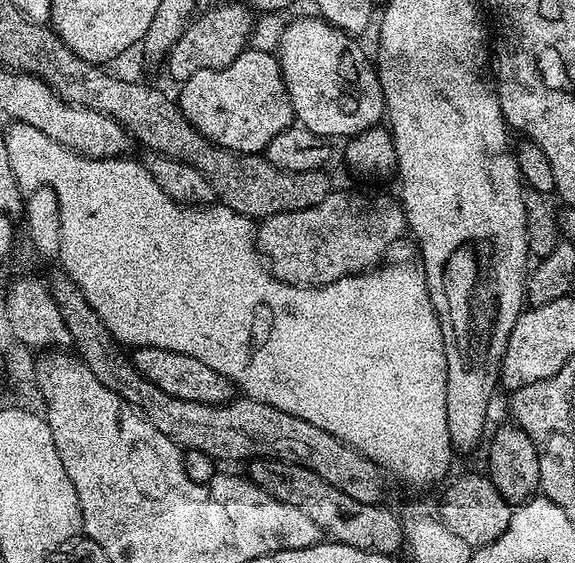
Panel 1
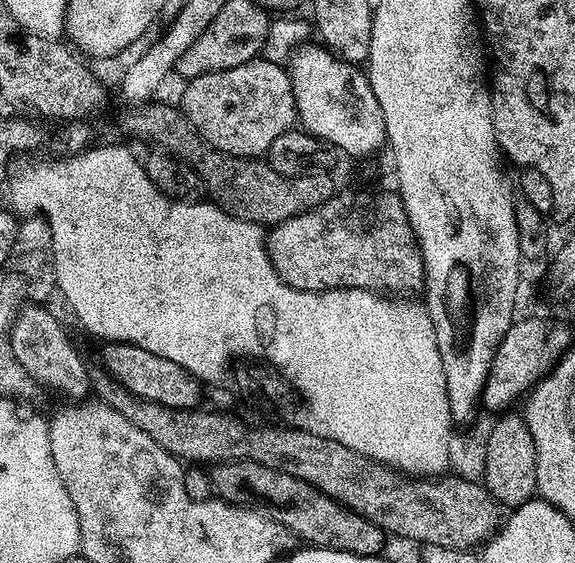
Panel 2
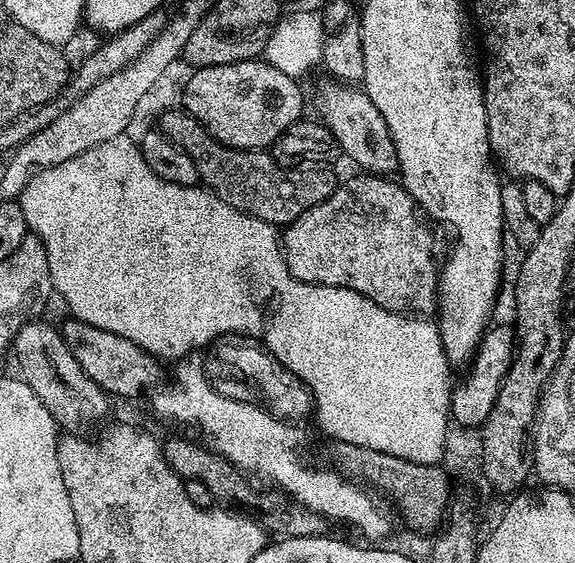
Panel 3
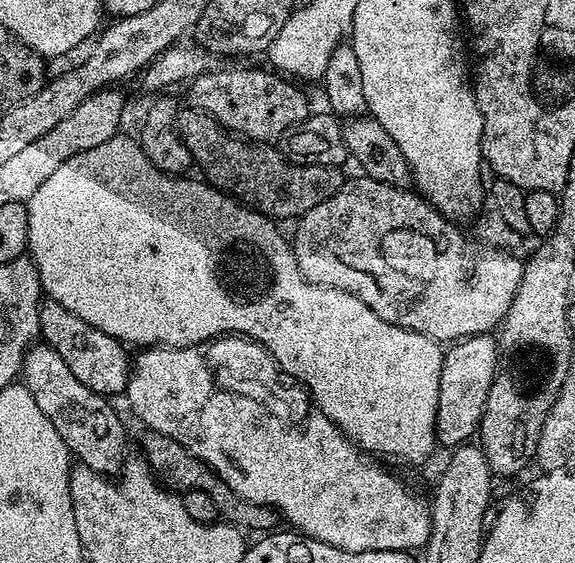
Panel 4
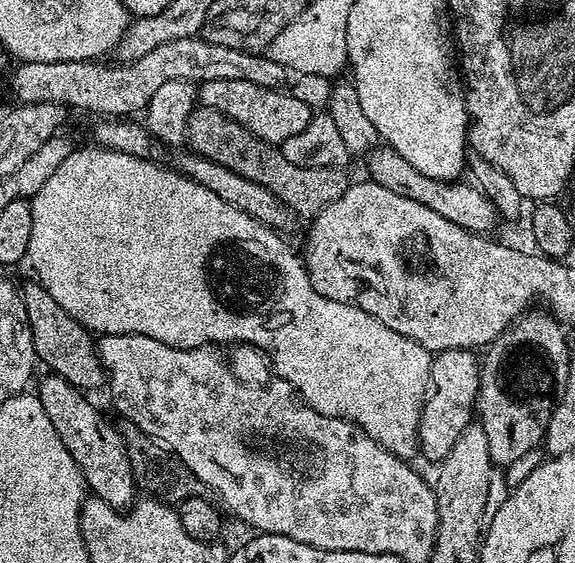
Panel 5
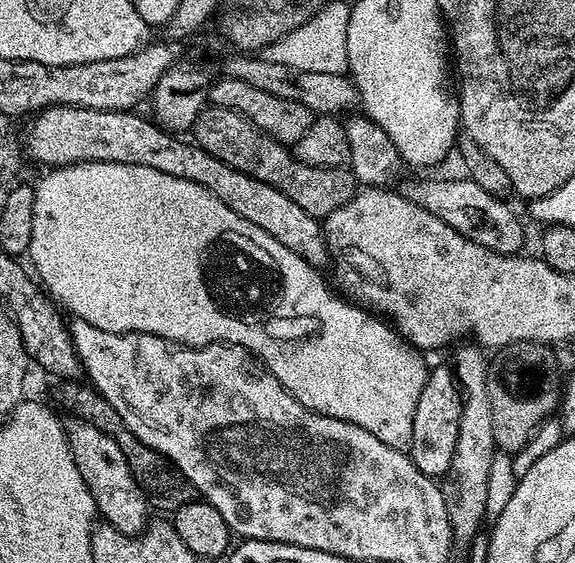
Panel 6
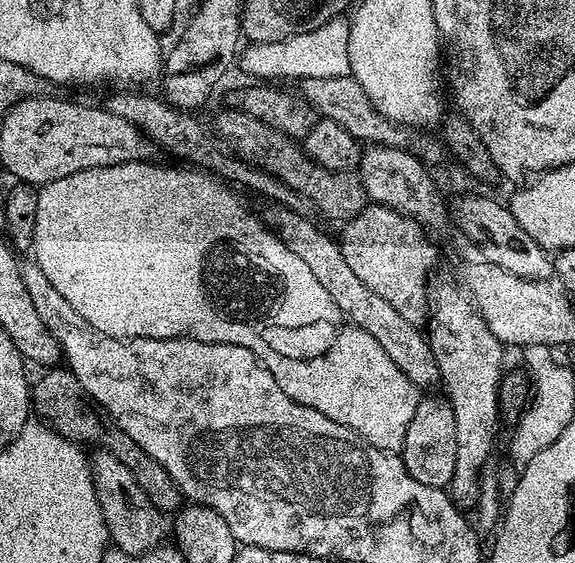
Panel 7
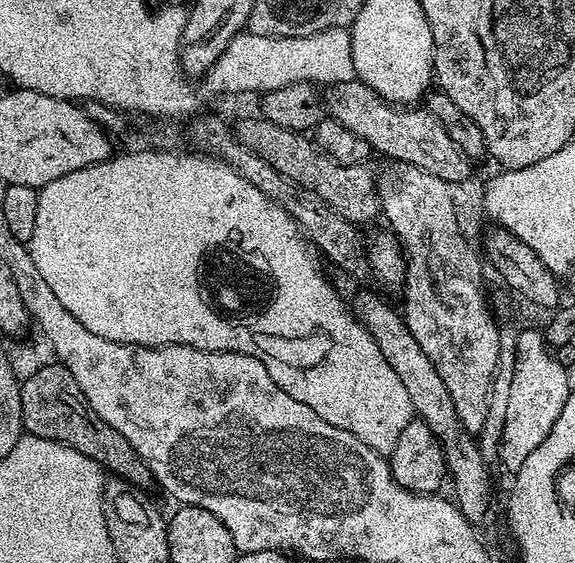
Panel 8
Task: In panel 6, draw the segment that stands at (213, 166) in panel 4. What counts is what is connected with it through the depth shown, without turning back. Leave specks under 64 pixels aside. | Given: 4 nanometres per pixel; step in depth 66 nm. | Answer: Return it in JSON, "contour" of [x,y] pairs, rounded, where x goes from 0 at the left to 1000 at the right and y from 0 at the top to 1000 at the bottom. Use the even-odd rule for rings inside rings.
{"contour":[[[374,188],[357,190],[355,197],[341,210],[339,234],[339,254],[365,274],[372,274],[372,281],[393,288],[393,295],[407,295],[407,302],[421,302],[421,309],[435,309],[435,316],[449,316],[449,323],[463,323],[470,330],[477,330],[477,337],[490,337],[490,345],[497,345],[497,352],[511,352],[511,359],[518,359],[518,366],[525,366],[525,373],[532,373],[532,380],[541,384],[569,387],[576,377],[588,373],[588,366],[609,359],[609,352],[617,348],[623,339],[623,321],[603,297],[532,295],[532,288],[517,281],[496,258],[482,252],[475,242],[463,240],[449,224],[437,220],[426,206],[407,195]]]}

